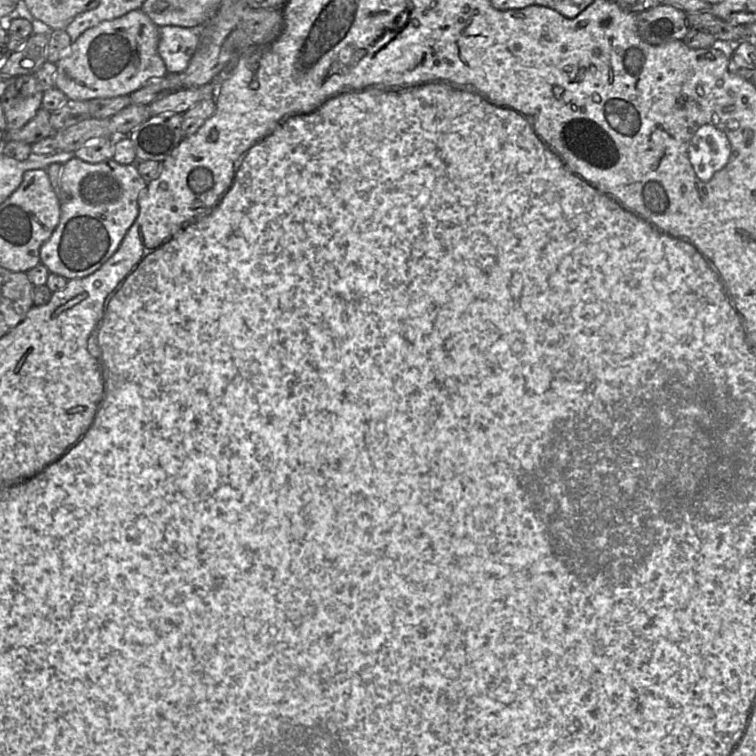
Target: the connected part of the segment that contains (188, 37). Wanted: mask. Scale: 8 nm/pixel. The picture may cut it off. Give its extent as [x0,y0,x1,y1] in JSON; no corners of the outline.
[158,25,204,73]

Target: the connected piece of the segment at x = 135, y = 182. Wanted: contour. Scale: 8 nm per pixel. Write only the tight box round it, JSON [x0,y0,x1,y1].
[40,156,146,280]

